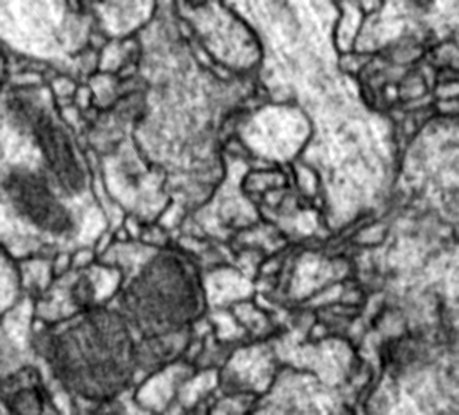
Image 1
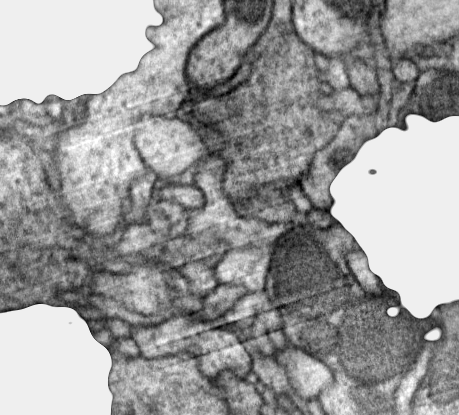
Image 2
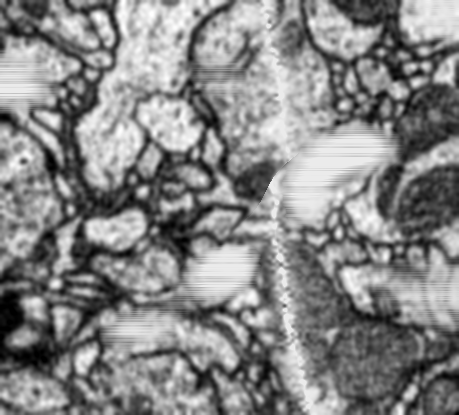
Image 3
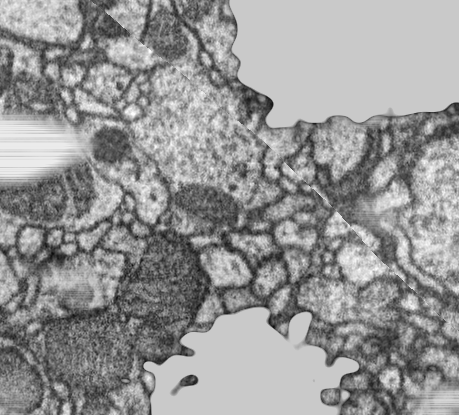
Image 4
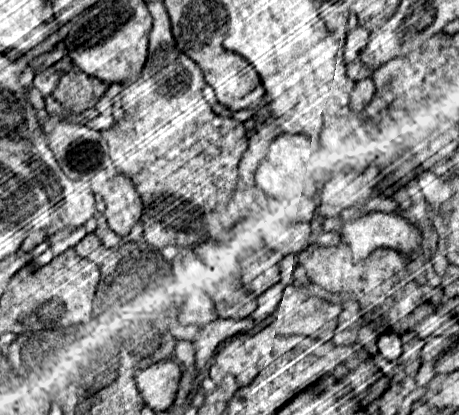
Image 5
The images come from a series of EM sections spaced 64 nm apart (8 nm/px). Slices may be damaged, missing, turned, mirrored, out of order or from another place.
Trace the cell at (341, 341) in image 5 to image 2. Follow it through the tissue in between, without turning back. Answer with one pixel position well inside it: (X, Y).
(127, 348)

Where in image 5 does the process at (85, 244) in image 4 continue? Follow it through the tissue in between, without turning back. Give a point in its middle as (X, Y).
(69, 239)

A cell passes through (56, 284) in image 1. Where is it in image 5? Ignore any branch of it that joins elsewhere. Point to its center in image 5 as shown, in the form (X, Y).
(42, 296)

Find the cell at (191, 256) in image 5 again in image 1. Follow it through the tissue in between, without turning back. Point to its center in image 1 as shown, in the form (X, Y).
(223, 286)

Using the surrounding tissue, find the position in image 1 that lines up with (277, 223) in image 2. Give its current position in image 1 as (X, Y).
(192, 238)

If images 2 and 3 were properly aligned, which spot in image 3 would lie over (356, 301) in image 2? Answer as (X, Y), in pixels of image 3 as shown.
(350, 320)

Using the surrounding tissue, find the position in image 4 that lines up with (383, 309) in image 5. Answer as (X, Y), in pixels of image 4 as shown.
(384, 341)

